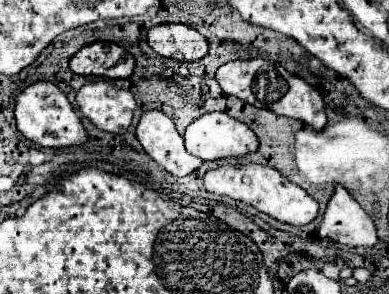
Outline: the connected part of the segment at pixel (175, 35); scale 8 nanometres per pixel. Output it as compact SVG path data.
M160 24L150 28L148 44L154 52L182 62L200 60L208 54L208 40L186 24Z

